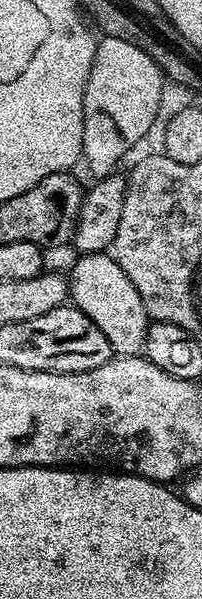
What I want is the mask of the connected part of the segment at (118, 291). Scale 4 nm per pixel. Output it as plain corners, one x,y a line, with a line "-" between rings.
85,252
75,257
76,265
72,268
72,276
67,277
71,303
102,334
106,334
106,342
110,342
116,356
138,356
144,351
146,330
150,317
146,306
142,306
142,298
138,290
134,290
134,282
126,278
122,266
108,252

